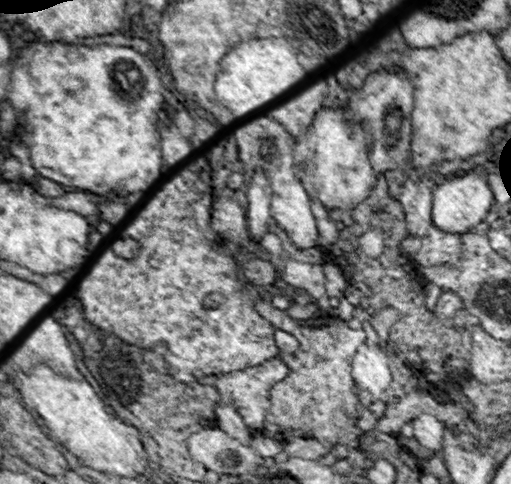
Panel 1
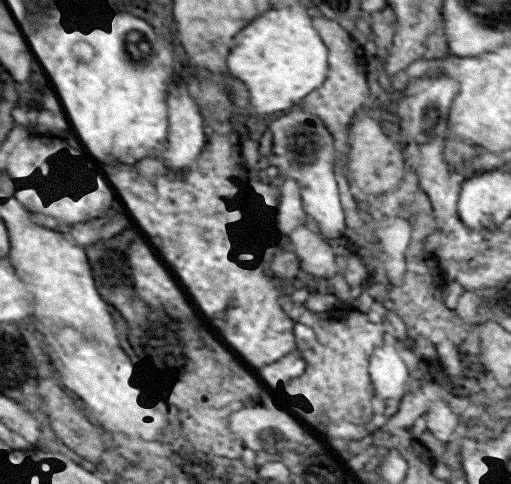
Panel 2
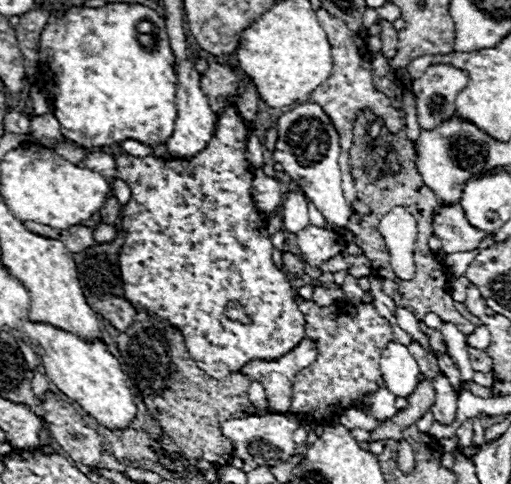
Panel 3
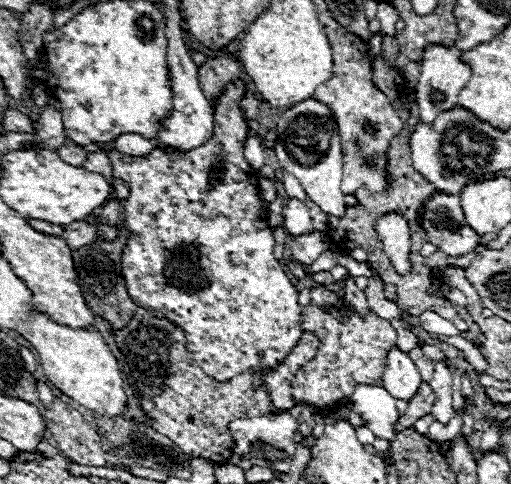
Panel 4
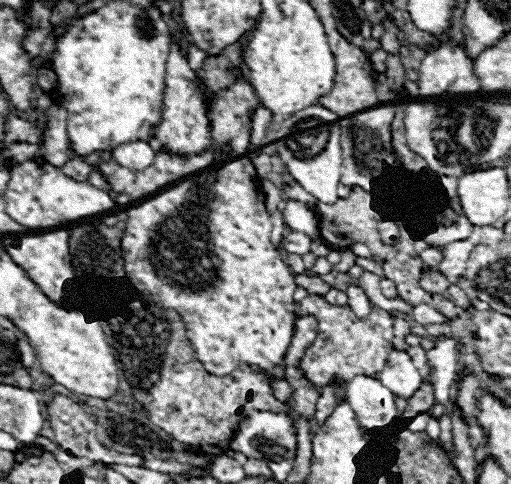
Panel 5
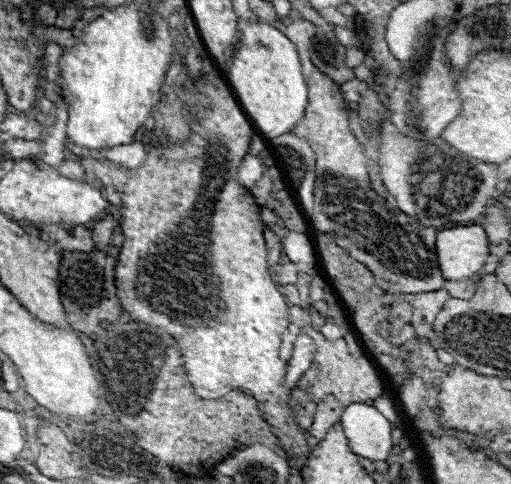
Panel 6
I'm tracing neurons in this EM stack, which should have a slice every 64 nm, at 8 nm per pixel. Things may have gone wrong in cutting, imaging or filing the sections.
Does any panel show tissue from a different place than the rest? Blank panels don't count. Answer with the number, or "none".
none

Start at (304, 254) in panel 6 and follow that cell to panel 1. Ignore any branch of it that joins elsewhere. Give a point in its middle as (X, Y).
(259, 194)

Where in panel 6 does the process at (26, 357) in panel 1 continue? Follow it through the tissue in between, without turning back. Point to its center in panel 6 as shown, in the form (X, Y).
(30, 268)

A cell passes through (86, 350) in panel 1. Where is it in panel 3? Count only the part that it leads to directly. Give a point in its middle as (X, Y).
(99, 272)

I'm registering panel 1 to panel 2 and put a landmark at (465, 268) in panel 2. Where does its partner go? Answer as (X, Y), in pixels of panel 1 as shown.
(441, 270)

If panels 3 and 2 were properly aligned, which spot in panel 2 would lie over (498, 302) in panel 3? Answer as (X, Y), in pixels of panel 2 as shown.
(489, 309)

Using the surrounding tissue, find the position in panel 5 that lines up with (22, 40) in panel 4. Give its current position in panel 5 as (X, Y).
(23, 46)

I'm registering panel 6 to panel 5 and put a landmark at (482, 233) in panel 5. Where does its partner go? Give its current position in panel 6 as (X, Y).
(457, 286)

